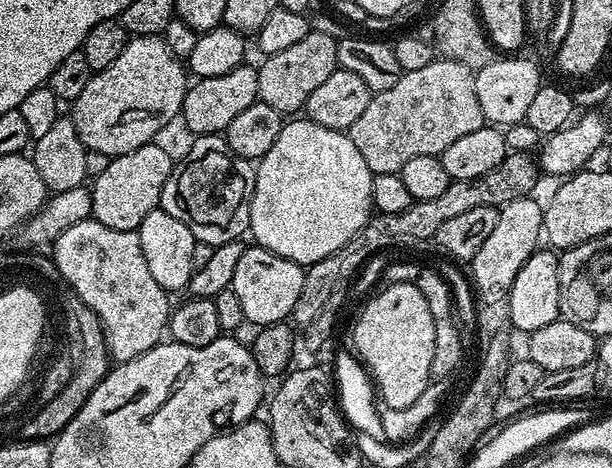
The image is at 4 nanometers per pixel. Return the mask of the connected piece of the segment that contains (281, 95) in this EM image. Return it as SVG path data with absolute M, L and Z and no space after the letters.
M311 31L304 34L301 42L265 57L257 65L256 90L261 103L272 106L272 110L283 114L298 114L305 109L308 97L338 68L338 40Z

